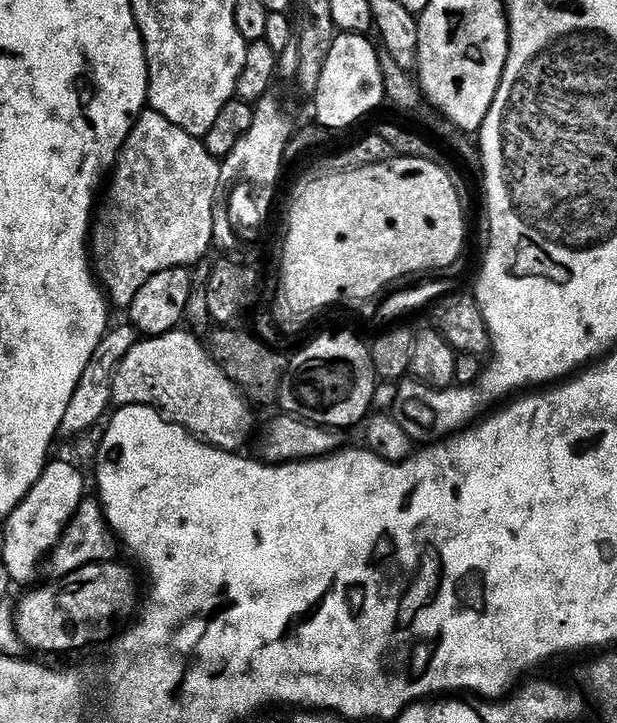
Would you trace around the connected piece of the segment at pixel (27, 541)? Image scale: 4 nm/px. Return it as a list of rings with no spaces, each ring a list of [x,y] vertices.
[[[53,459],[45,464],[43,474],[38,482],[22,498],[22,502],[8,515],[3,525],[2,537],[5,540],[5,564],[13,585],[31,585],[36,572],[41,571],[42,565],[48,558],[55,544],[62,538],[64,527],[78,510],[78,506],[86,498],[84,492],[84,476],[72,464],[64,460]]]

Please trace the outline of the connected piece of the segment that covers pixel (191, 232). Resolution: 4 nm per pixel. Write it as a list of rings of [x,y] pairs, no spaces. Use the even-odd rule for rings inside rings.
[[[151,110],[140,113],[110,173],[108,197],[103,197],[90,229],[90,260],[109,301],[120,310],[134,302],[134,294],[154,274],[171,268],[191,269],[213,247],[214,198],[221,161],[206,150],[203,139],[186,134],[174,122]]]

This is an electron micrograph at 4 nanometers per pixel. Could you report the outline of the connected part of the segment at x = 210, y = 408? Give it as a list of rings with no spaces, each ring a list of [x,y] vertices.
[[[177,330],[161,336],[137,339],[136,345],[116,367],[112,379],[112,403],[116,406],[145,404],[148,408],[155,408],[176,424],[181,424],[193,436],[199,436],[205,444],[223,448],[225,452],[243,449],[240,447],[254,436],[253,405],[246,402],[243,391],[237,388],[235,382],[217,366],[216,360],[202,343],[201,337],[188,330]]]

